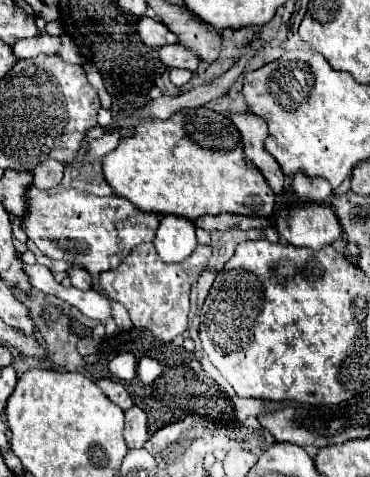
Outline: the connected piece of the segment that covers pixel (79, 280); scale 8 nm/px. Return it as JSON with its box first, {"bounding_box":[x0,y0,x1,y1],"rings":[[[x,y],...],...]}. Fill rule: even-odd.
{"bounding_box":[68,266,92,290],"rings":[[[72,266],[72,268],[68,270],[68,276],[70,276],[70,280],[72,280],[72,286],[76,286],[76,288],[80,288],[80,290],[90,290],[90,288],[92,288],[90,274],[88,274],[84,268]]]}

